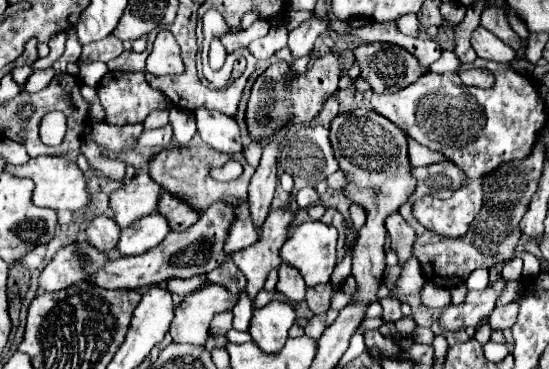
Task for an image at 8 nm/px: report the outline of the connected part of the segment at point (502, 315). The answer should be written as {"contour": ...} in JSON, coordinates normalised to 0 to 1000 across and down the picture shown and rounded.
{"contour":[[[929,818],[925,829],[900,835],[900,840],[896,840],[893,867],[889,867],[889,883],[893,883],[896,894],[911,894],[911,900],[918,900],[922,889],[933,889],[933,883],[936,883],[940,856],[944,856],[944,824]]]}

